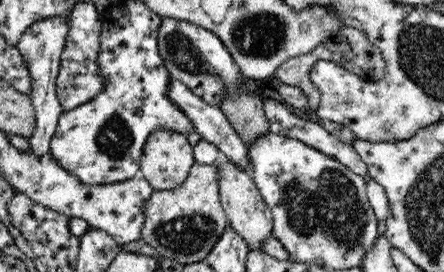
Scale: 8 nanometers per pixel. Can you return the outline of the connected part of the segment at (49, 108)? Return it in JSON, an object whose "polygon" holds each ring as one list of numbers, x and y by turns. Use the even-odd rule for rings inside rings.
{"polygon":[[65,18,39,20,39,22,29,26,16,44,17,50,21,53,24,63,29,69,30,81,32,82,31,92,28,95,36,114,36,130,28,138,30,146,27,152,36,156,43,156,50,151,51,140,57,131,61,113,64,112,56,94,55,84,68,30,69,23]]}

